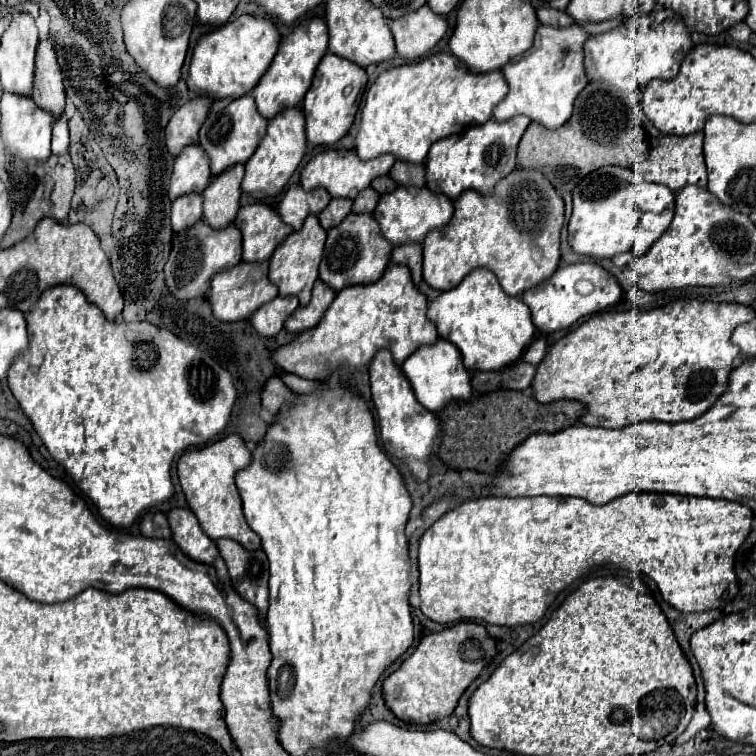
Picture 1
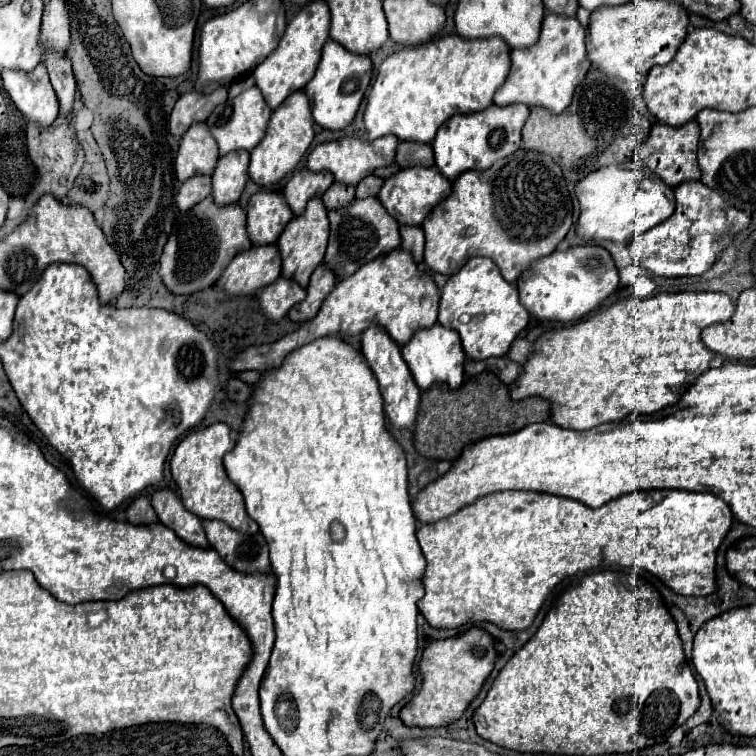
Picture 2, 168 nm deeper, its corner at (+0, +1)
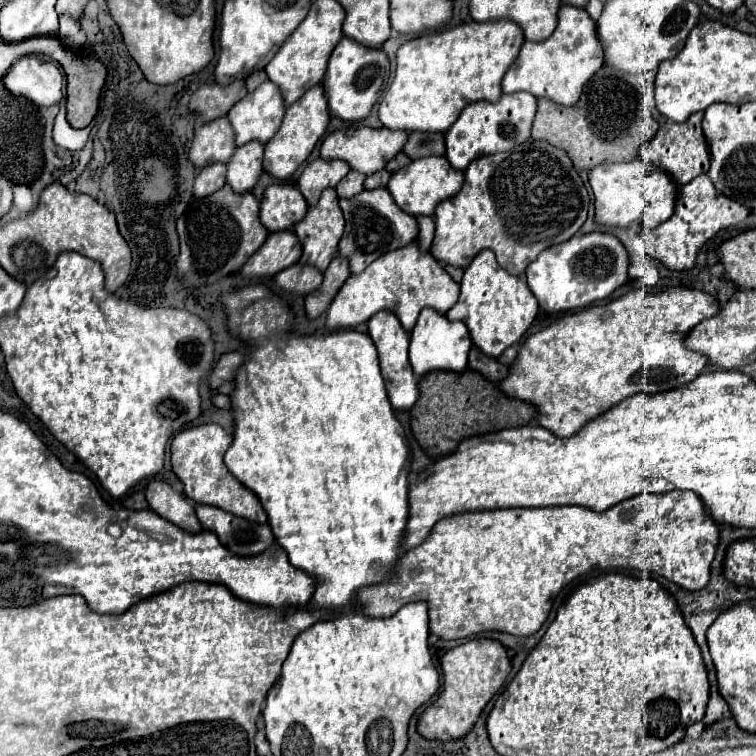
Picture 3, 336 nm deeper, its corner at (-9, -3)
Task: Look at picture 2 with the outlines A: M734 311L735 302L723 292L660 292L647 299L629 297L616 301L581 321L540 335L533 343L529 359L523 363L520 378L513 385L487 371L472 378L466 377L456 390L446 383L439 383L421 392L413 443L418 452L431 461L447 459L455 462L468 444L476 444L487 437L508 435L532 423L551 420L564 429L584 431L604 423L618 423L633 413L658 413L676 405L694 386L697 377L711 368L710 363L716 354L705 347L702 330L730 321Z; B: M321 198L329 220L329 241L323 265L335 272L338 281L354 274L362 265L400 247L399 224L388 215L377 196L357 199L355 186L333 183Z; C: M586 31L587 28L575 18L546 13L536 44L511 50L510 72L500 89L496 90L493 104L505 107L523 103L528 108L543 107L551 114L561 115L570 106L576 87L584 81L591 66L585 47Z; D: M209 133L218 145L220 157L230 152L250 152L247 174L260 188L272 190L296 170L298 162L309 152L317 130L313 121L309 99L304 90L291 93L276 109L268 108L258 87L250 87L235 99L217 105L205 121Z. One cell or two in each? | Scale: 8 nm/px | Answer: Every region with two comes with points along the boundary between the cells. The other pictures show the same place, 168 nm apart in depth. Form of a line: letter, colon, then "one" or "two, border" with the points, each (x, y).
A: two, border (510, 385), (509, 393), (515, 399), (537, 395), (543, 396), (551, 406), (551, 419)
B: two, border (355, 198), (348, 204), (327, 212)
C: one
D: two, border (273, 110), (263, 137), (250, 152)

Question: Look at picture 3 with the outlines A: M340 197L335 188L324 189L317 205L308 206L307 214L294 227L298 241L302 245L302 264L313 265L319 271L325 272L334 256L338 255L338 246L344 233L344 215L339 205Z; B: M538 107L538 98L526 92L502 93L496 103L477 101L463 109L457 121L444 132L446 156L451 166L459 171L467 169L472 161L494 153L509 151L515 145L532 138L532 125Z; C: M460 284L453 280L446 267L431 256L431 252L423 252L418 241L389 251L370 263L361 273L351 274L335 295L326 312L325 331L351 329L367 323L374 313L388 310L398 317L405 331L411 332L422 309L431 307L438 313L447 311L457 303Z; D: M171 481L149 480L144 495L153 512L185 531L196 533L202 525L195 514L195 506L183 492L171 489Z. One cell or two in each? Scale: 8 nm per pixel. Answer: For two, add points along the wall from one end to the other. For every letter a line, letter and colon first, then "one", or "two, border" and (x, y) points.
A: one
B: one
C: one
D: one

